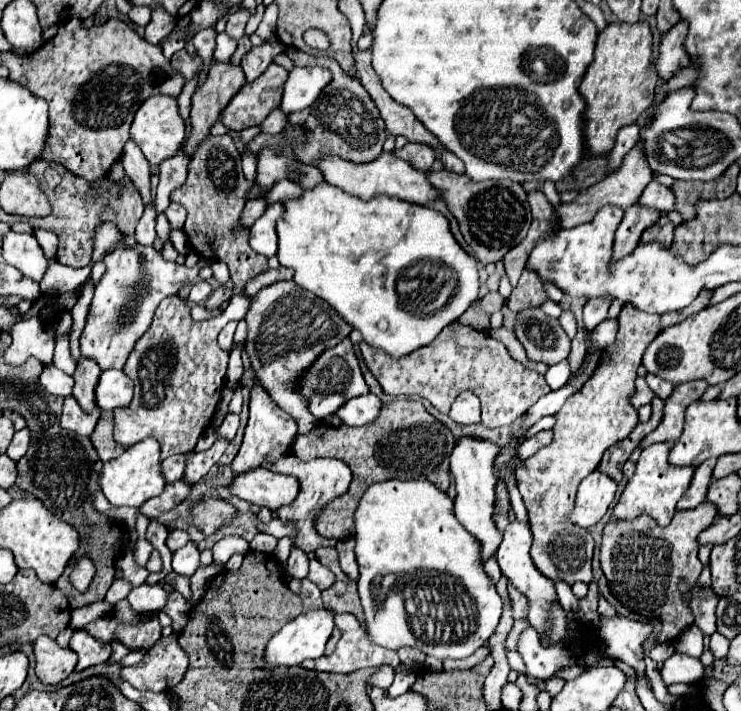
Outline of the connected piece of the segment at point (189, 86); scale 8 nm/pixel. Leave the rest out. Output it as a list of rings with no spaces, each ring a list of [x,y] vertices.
[[[201,64],[201,66],[199,67],[193,80],[189,81],[184,85],[181,94],[177,97],[179,113],[184,120],[189,118],[189,111],[191,107],[191,97],[195,91],[197,81],[198,81],[198,76],[201,73],[202,69],[203,69],[203,64]]]

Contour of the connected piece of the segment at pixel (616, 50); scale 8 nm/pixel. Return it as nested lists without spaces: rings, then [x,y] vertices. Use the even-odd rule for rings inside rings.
[[[635,22],[635,24],[609,24],[603,32],[599,32],[597,38],[597,48],[595,48],[595,58],[587,68],[587,74],[579,86],[579,94],[585,98],[585,152],[591,154],[609,154],[615,146],[615,134],[629,124],[635,124],[643,112],[653,104],[655,96],[655,86],[657,86],[657,76],[651,68],[653,64],[653,38],[651,30],[645,22]]]

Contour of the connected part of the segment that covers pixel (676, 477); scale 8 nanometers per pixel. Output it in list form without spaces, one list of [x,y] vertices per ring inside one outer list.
[[[651,444],[641,452],[635,474],[627,482],[617,506],[613,508],[613,516],[611,516],[613,520],[633,520],[641,514],[649,514],[659,526],[667,526],[671,522],[675,514],[675,504],[687,492],[695,468],[669,466],[667,458],[669,458],[669,444]]]

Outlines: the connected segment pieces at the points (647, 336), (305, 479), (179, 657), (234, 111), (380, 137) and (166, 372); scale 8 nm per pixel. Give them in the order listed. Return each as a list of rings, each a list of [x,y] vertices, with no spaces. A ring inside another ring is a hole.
[[[701,292],[691,306],[661,316],[639,312],[629,304],[623,306],[617,318],[617,338],[611,346],[601,350],[595,374],[587,380],[587,384],[583,384],[583,390],[567,398],[567,402],[555,414],[557,424],[553,428],[553,442],[537,450],[529,460],[525,460],[517,468],[517,486],[523,496],[529,514],[529,526],[533,532],[531,560],[535,562],[535,568],[553,584],[567,582],[569,586],[573,586],[575,582],[589,584],[593,580],[593,538],[587,530],[571,526],[563,518],[567,512],[571,512],[575,504],[575,494],[581,480],[599,466],[603,452],[615,442],[627,438],[627,434],[631,434],[631,430],[639,422],[637,410],[629,404],[629,396],[635,392],[637,368],[641,364],[645,348],[667,326],[679,324],[685,318],[707,308],[709,298],[711,292]]]
[[[285,456],[285,458],[279,458],[275,462],[263,462],[263,468],[269,468],[273,472],[279,472],[279,474],[287,474],[287,476],[295,476],[297,482],[299,482],[299,494],[295,498],[295,502],[287,504],[287,506],[281,506],[275,514],[279,520],[283,522],[293,522],[295,528],[297,528],[297,536],[293,538],[293,546],[299,548],[299,550],[305,550],[307,554],[309,552],[315,552],[319,546],[335,546],[337,542],[335,540],[329,540],[329,538],[323,538],[317,528],[315,528],[315,520],[319,516],[319,512],[331,502],[335,500],[339,494],[345,494],[349,482],[351,482],[351,470],[347,468],[345,462],[341,460],[335,460],[335,458],[315,458],[311,462],[303,462],[295,456]]]
[[[177,634],[161,638],[137,666],[121,670],[121,678],[137,690],[167,692],[177,686],[189,668],[189,658],[177,642]]]
[[[269,64],[259,78],[241,86],[241,90],[225,106],[219,118],[223,126],[233,132],[241,132],[249,126],[261,124],[271,110],[279,108],[285,80],[287,70],[277,64]]]
[[[287,48],[285,54],[297,66],[299,66],[299,58],[313,58],[313,60],[323,60],[321,66],[331,70],[331,82],[327,84],[327,90],[323,90],[323,94],[319,94],[315,104],[311,104],[307,110],[301,110],[301,112],[295,112],[289,116],[289,122],[293,126],[303,126],[303,130],[307,130],[307,146],[303,146],[303,150],[299,150],[299,162],[315,164],[315,160],[319,156],[329,154],[329,152],[339,154],[341,158],[347,158],[357,164],[375,160],[383,152],[387,134],[385,134],[385,124],[379,116],[377,106],[373,104],[371,96],[365,92],[361,82],[343,74],[341,66],[333,58],[307,56],[305,52],[299,52],[295,48]]]
[[[234,295],[223,314],[203,322],[191,318],[187,302],[179,296],[165,298],[155,312],[147,334],[137,342],[123,372],[135,382],[135,396],[129,408],[115,410],[113,438],[129,448],[145,438],[155,438],[161,446],[161,458],[191,452],[211,424],[221,392],[225,388],[225,370],[229,354],[217,344],[217,334],[230,321],[240,321],[249,310],[250,299]]]

